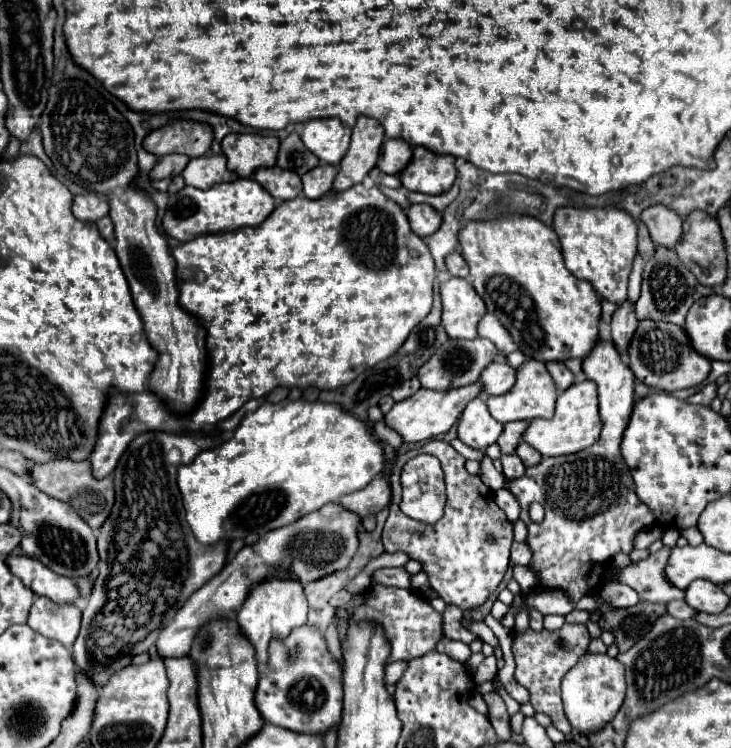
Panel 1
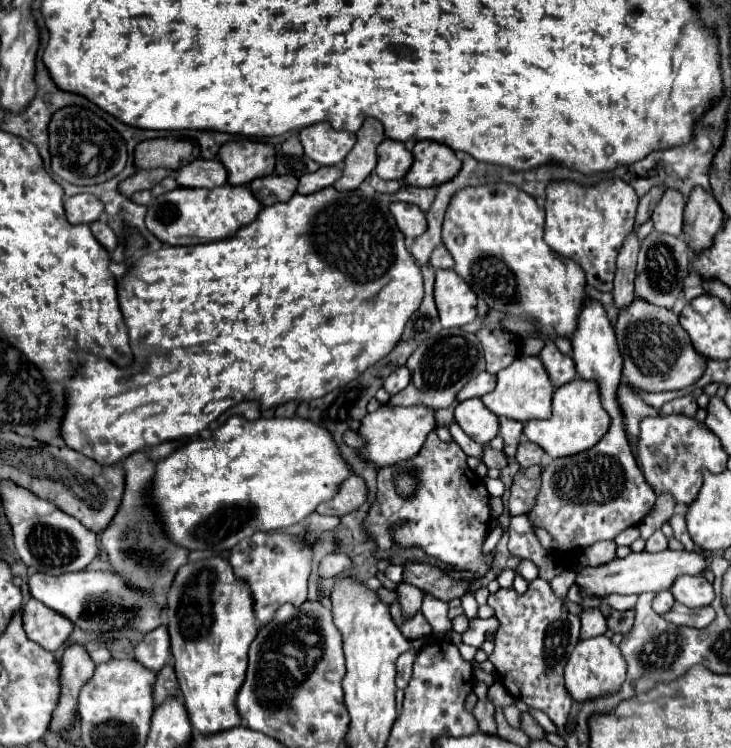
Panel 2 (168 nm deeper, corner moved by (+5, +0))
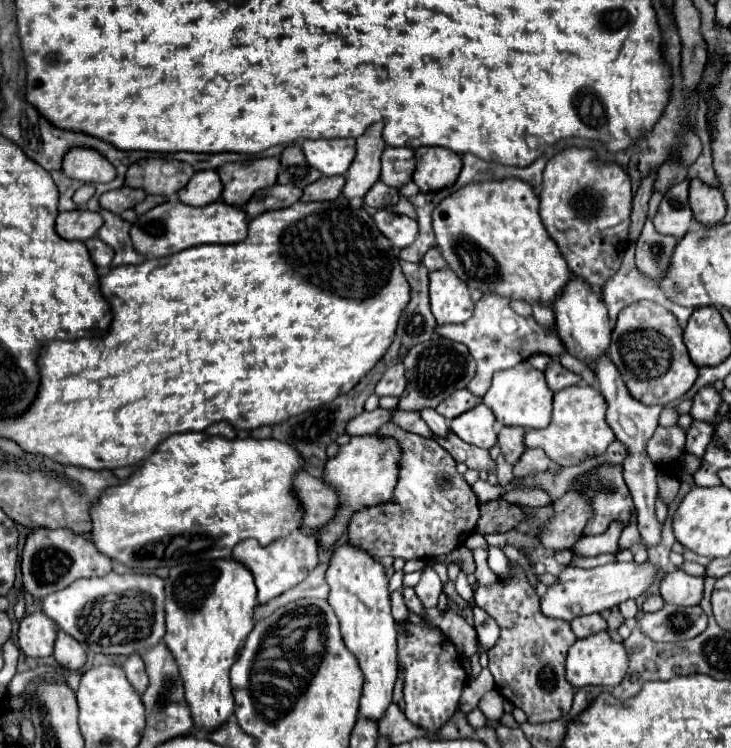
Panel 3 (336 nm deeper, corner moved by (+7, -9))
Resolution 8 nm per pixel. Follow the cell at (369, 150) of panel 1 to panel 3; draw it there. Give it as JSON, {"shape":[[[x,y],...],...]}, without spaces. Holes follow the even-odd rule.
{"shape":[[[383,122],[371,124],[359,138],[357,138],[357,156],[349,170],[345,172],[345,186],[343,194],[347,198],[363,198],[365,192],[379,180],[381,162],[379,156],[385,148],[385,140],[381,138]]]}

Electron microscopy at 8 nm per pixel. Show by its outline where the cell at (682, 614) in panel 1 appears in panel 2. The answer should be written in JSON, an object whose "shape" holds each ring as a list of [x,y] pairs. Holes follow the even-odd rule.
{"shape":[[[661,591],[661,593],[657,593],[655,599],[653,599],[653,609],[655,609],[659,615],[665,615],[665,613],[673,607],[673,603],[675,603],[675,599],[673,599],[671,591]]]}

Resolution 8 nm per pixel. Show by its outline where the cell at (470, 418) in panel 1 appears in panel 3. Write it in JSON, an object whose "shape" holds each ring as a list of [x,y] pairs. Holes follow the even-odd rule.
{"shape":[[[481,402],[469,412],[457,416],[449,422],[449,428],[467,444],[479,448],[491,448],[497,442],[497,424],[493,412]]]}

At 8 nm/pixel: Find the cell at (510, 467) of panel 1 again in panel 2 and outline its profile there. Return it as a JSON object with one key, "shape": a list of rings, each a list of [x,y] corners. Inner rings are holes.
{"shape":[[[487,445],[485,451],[483,451],[483,463],[485,463],[487,467],[503,469],[503,467],[507,467],[507,457],[505,457],[503,451],[495,451],[495,449],[491,449],[491,447]]]}

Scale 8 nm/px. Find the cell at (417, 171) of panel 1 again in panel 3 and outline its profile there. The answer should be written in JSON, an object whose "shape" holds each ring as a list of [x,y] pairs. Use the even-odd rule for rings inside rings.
{"shape":[[[417,148],[415,150],[417,168],[413,182],[421,192],[435,192],[451,186],[461,172],[461,156],[449,152],[447,148]]]}

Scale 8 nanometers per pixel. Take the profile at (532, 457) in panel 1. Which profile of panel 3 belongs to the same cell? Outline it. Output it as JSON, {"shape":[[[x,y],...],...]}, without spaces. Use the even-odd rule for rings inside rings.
{"shape":[[[527,448],[525,454],[521,456],[521,460],[513,466],[513,474],[515,476],[535,476],[539,472],[547,472],[553,466],[553,462],[549,460],[549,456],[543,450],[537,448]]]}

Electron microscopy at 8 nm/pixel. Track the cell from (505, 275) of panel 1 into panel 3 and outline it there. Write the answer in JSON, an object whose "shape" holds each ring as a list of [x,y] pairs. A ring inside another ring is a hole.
{"shape":[[[523,180],[465,184],[437,204],[433,230],[449,268],[471,290],[551,304],[571,278],[565,258],[539,218],[539,198]]]}

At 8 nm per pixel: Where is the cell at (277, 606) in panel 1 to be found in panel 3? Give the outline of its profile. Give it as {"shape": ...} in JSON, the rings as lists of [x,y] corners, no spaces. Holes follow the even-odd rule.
{"shape":[[[297,528],[297,532],[291,532],[289,536],[275,540],[273,544],[261,546],[257,544],[257,540],[243,540],[233,548],[233,558],[243,562],[255,576],[255,584],[257,584],[257,598],[259,604],[269,602],[273,596],[283,594],[285,590],[297,586],[315,566],[317,566],[317,540],[313,536],[307,536],[301,532],[301,528]]]}

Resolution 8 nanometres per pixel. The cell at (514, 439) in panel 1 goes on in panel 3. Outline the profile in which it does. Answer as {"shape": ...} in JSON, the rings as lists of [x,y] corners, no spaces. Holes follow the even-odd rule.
{"shape":[[[503,426],[499,430],[499,446],[501,446],[501,454],[505,456],[505,460],[509,464],[517,464],[517,460],[525,452],[525,430]]]}

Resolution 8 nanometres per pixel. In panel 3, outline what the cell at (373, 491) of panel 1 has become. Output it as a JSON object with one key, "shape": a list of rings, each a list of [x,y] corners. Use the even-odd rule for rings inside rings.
{"shape":[[[297,472],[293,484],[295,484],[295,496],[297,500],[301,500],[303,506],[301,526],[319,528],[333,518],[339,500],[337,494],[327,484],[309,476],[307,472]]]}

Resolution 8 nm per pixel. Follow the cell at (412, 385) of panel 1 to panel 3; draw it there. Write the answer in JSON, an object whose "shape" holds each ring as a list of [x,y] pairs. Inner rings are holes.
{"shape":[[[397,362],[393,368],[389,368],[381,380],[377,382],[377,388],[375,388],[375,394],[377,396],[401,396],[403,390],[405,390],[405,374],[403,374],[403,362]]]}

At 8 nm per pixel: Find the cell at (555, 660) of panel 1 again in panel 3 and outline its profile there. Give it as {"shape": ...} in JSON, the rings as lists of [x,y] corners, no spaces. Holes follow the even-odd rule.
{"shape":[[[509,560],[511,574],[493,586],[477,586],[475,604],[499,624],[499,640],[487,652],[495,690],[513,706],[527,714],[527,722],[551,722],[571,710],[575,688],[565,678],[565,656],[577,640],[569,622],[541,614],[539,596],[529,584],[525,570]]]}

